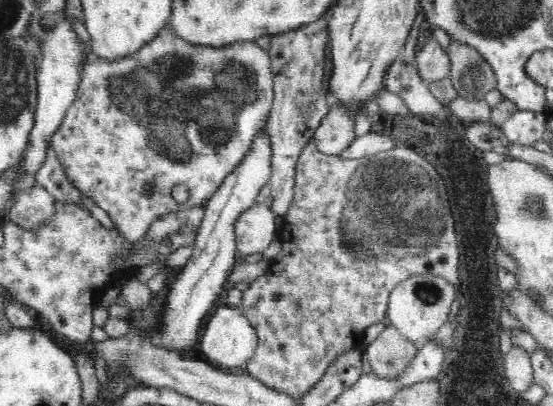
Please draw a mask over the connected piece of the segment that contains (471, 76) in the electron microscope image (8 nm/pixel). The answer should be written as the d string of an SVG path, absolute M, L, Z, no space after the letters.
M453 39L447 49L453 62L453 71L449 78L458 95L477 100L497 89L494 69L472 44Z

